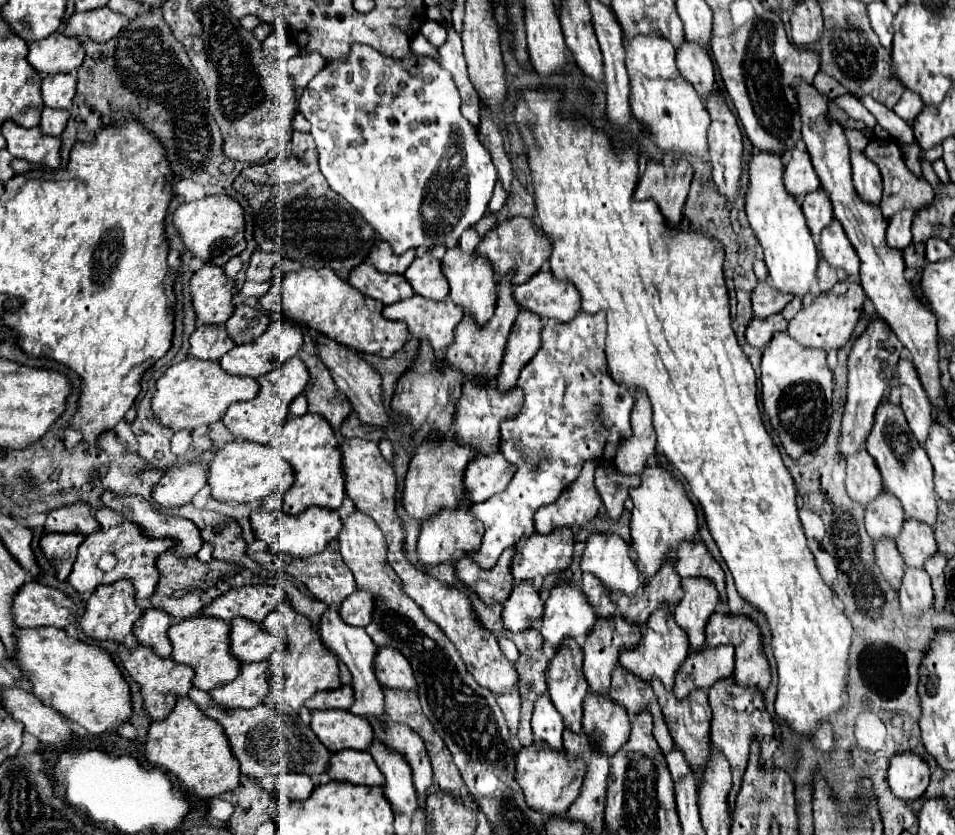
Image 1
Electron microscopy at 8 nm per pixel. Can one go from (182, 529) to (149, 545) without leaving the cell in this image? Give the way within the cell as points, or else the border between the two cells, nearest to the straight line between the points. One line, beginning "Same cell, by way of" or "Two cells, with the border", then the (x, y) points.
Two cells, with the border (104, 506), (138, 526), (142, 536), (154, 539), (167, 538), (168, 540)

